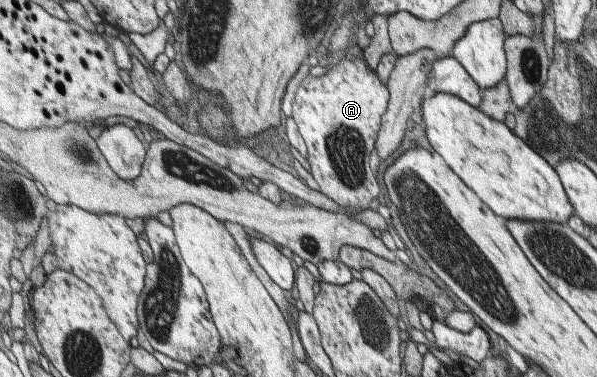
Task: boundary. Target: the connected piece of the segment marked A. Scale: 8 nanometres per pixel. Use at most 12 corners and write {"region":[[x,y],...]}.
{"region":[[362,56],[307,74],[292,117],[319,191],[366,210],[391,93]]}

